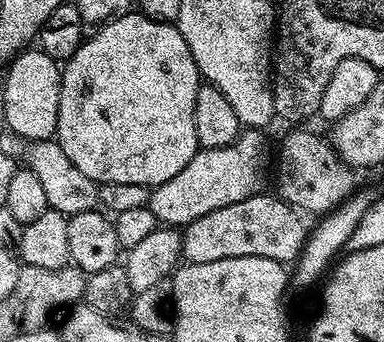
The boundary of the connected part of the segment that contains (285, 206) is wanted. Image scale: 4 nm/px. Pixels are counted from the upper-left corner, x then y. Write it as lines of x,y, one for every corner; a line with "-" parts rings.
259,193
196,218
181,232
181,258
186,263
224,261
232,257
264,257
290,265
302,254
308,238
303,216
277,194

